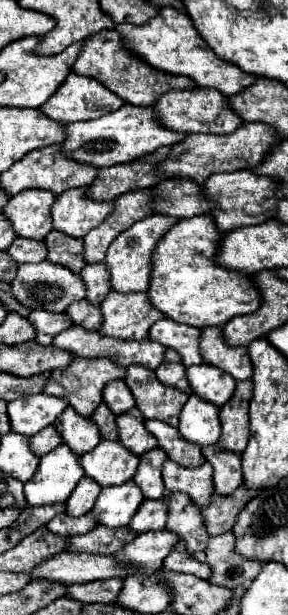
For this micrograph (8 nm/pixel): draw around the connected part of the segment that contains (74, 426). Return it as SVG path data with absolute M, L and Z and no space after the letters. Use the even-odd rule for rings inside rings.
M67 408L55 422L57 430L61 432L61 438L67 446L71 446L73 452L85 454L93 450L95 444L99 444L101 434L97 432L97 426L93 420L77 414L73 408Z

